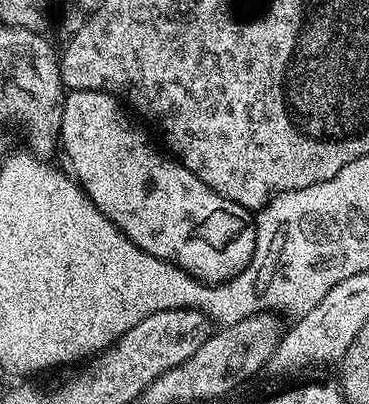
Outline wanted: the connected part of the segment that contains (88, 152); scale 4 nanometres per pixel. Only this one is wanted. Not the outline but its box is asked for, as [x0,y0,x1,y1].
[60,90,256,284]

